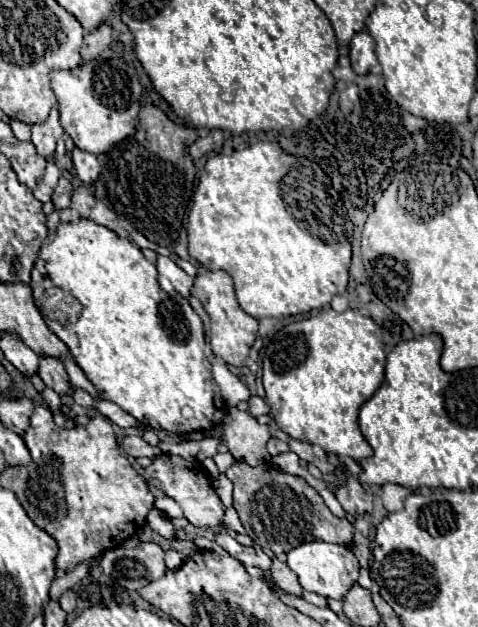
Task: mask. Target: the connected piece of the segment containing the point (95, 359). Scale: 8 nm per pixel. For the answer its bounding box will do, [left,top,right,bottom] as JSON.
[30,219,226,435]

